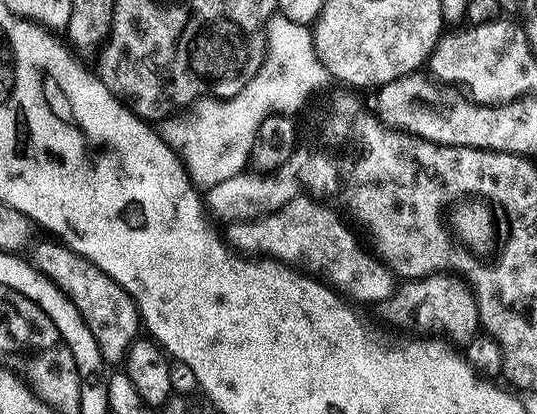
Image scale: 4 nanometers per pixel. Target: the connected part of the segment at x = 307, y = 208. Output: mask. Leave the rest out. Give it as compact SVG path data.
M297 195L281 209L260 219L230 223L227 243L230 249L246 257L272 258L296 266L309 276L320 278L346 301L358 300L361 304L388 301L395 291L394 272L381 263L364 243L361 245L357 241L358 233L352 227L349 229L323 205L308 195Z

